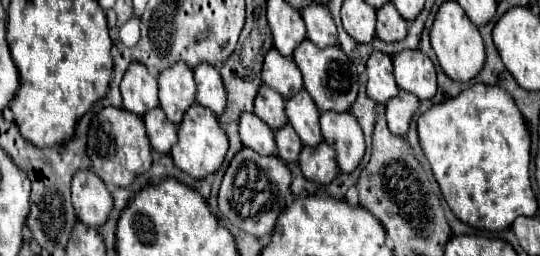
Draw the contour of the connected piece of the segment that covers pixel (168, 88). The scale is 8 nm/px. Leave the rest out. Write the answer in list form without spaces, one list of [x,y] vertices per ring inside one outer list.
[[[182,62],[164,68],[158,76],[158,88],[160,88],[162,110],[174,124],[180,124],[184,112],[196,100],[196,84],[192,68]]]

